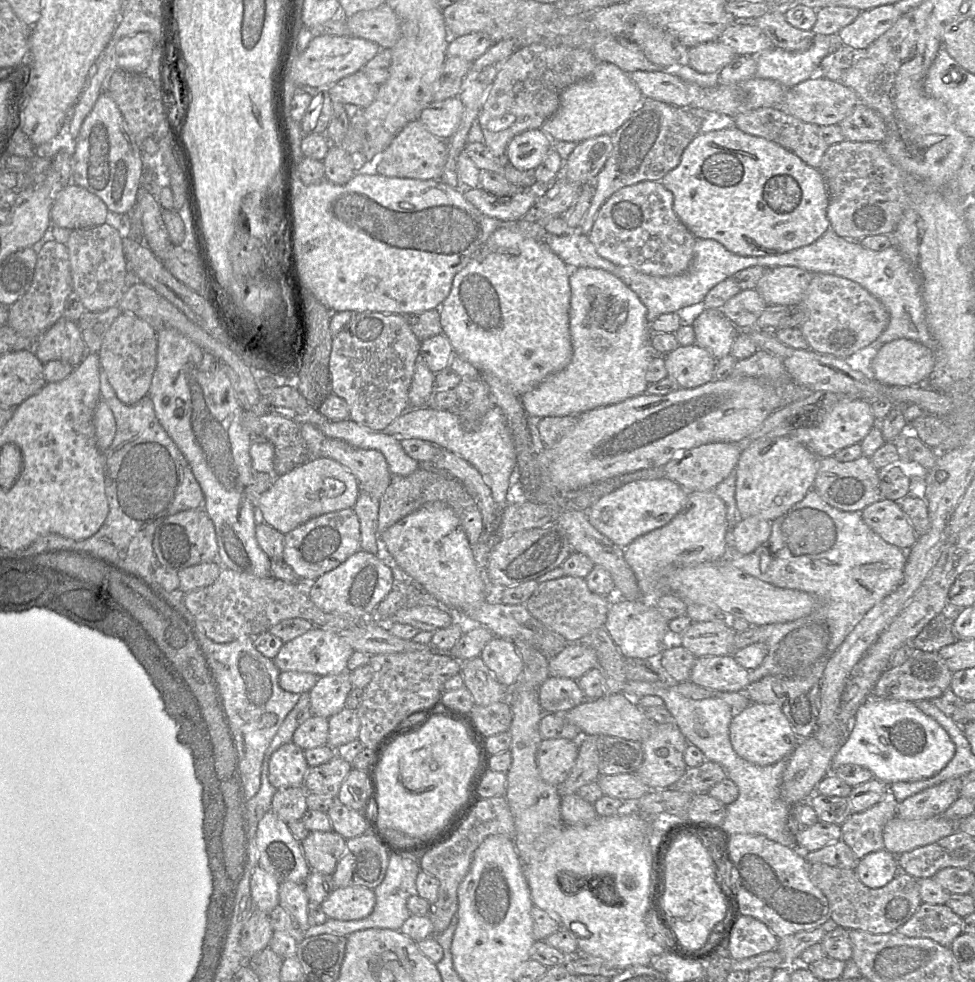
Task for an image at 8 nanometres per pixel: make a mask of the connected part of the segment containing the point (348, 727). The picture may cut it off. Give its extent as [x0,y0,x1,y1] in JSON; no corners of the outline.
[327,707,360,749]

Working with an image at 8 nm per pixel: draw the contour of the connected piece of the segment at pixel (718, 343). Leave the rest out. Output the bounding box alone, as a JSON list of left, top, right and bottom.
[692,308,738,360]

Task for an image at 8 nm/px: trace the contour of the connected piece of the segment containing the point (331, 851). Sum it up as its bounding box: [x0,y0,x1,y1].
[300,830,346,875]

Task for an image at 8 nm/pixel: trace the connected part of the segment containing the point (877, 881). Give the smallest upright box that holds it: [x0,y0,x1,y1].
[856,849,899,888]

